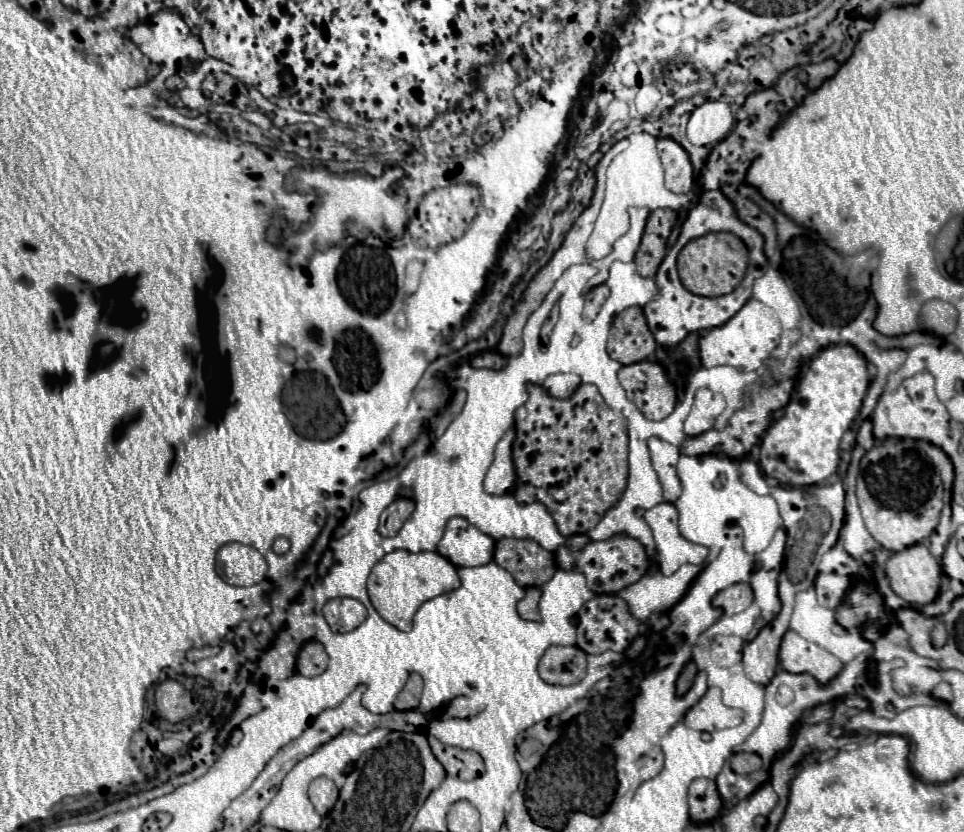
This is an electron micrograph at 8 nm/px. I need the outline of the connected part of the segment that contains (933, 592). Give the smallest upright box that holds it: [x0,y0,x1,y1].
[886,543,940,607]

